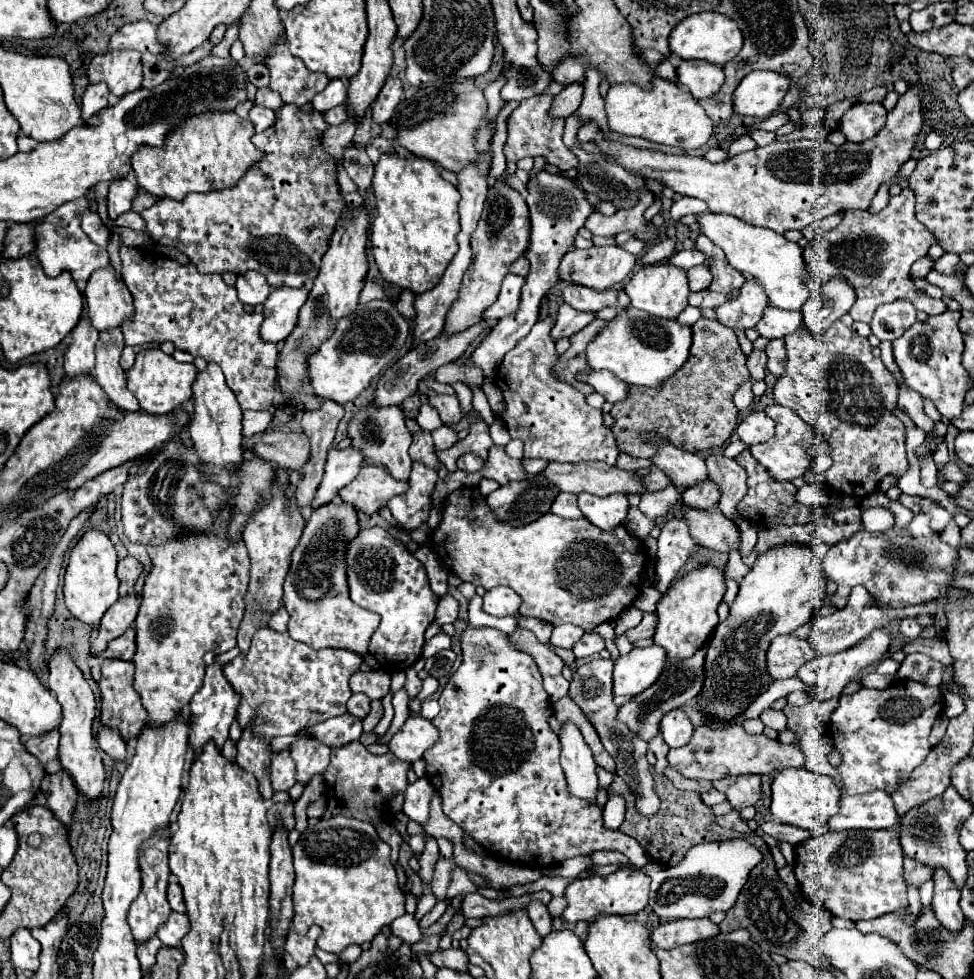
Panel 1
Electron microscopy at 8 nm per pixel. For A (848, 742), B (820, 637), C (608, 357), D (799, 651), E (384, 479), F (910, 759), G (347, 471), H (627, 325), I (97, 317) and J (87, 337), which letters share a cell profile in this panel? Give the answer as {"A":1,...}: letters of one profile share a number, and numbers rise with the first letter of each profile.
{"A":1,"B":2,"C":3,"D":4,"E":5,"F":1,"G":6,"H":3,"I":7,"J":8}

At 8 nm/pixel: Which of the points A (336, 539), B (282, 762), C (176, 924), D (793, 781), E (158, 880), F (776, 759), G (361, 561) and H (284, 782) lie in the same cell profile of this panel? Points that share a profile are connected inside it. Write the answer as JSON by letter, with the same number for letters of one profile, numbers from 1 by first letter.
{"A":1,"B":2,"C":3,"D":4,"E":5,"F":6,"G":7,"H":2}

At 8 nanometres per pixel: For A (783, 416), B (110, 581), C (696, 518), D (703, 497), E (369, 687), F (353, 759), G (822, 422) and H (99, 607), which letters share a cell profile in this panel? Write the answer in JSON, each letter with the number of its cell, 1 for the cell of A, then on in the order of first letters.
{"A":1,"B":2,"C":3,"D":4,"E":5,"F":6,"G":7,"H":2}

